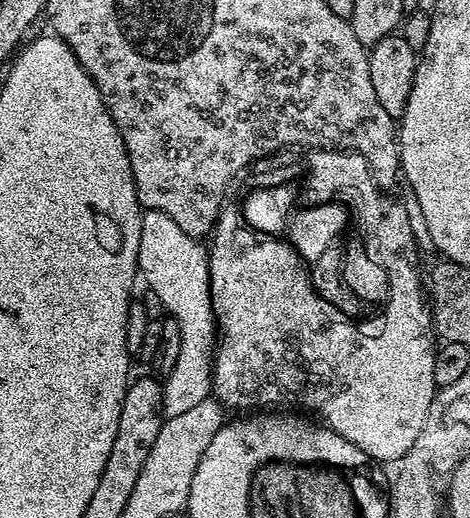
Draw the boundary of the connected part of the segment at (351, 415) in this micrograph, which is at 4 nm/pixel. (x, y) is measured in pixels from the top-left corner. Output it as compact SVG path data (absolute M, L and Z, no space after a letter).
M383 190L364 191L364 195L360 195L360 201L356 204L360 231L364 231L364 239L368 239L368 251L372 251L372 255L376 255L376 259L380 259L380 263L384 263L384 267L388 267L388 275L392 275L392 303L388 303L388 315L384 315L384 319L376 319L376 323L364 323L364 327L352 327L352 323L348 323L348 319L344 319L344 315L336 315L336 311L332 311L332 307L324 307L324 303L316 303L316 295L312 295L312 286L310 283L304 283L304 275L300 275L302 270L306 268L305 264L296 267L296 262L299 261L298 257L288 255L288 251L280 251L280 247L276 247L280 241L279 238L268 237L263 240L265 243L256 243L253 247L240 247L239 241L236 240L235 221L227 219L227 217L219 220L218 230L214 235L216 244L210 247L207 252L209 285L212 288L212 305L218 328L218 338L215 340L212 357L211 389L211 394L217 403L228 409L237 407L240 410L237 412L240 413L252 413L257 409L299 409L301 412L315 417L323 426L328 427L334 433L346 437L346 441L350 441L350 445L362 449L362 453L366 453L369 460L375 461L377 464L395 464L408 452L410 445L414 445L418 433L422 433L422 425L426 425L426 413L430 413L432 399L438 390L434 381L434 357L438 343L434 338L432 313L429 300L426 298L426 287L425 284L424 287L420 284L420 271L416 268L418 252L414 233L410 233L410 221L406 221L406 209L399 198L397 200L391 199L388 195L391 194L385 193Z

